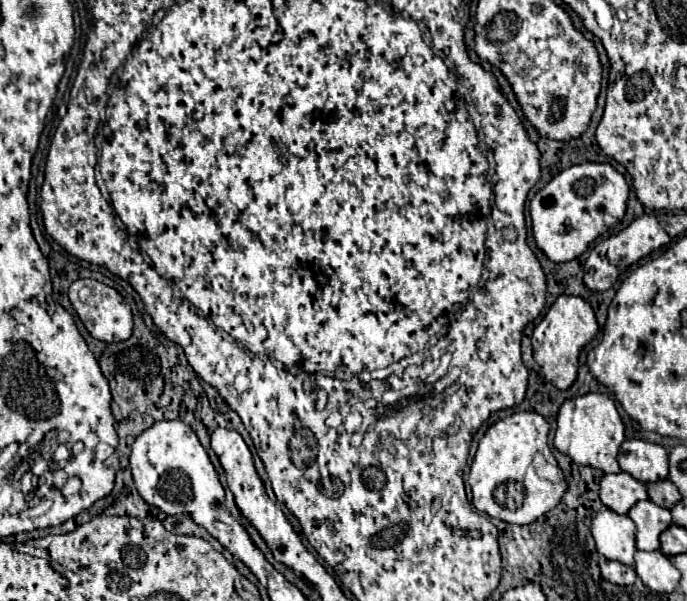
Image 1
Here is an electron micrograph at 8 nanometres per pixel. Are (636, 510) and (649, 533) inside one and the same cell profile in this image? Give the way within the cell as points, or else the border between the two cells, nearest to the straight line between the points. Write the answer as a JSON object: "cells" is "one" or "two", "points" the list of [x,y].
{"cells":"one","points":[[641,523]]}

